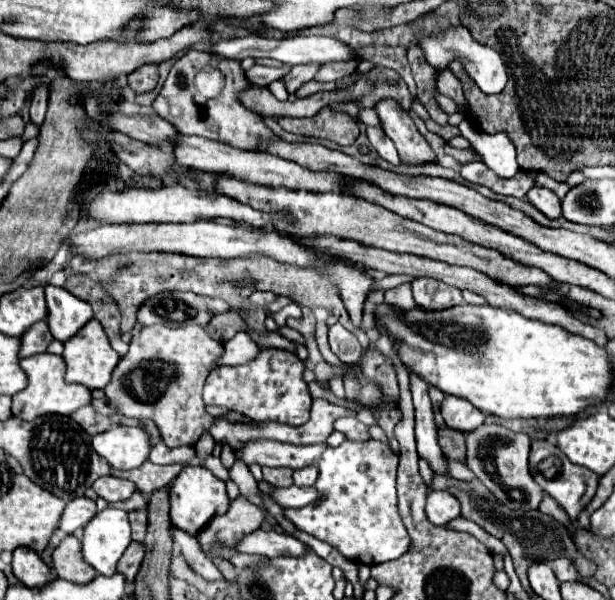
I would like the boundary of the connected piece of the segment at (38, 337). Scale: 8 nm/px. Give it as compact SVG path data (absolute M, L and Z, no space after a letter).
M45 321L35 323L21 337L21 357L31 357L31 355L37 355L37 353L45 353L51 341L53 341L53 335L49 333L47 323Z

